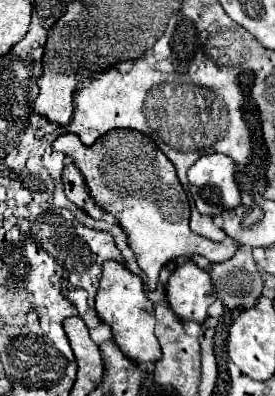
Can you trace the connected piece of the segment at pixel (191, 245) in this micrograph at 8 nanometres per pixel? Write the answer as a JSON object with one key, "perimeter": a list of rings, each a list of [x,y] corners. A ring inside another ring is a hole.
{"perimeter":[[[120,128],[120,130],[110,130],[108,134],[100,136],[92,146],[84,146],[76,134],[64,134],[64,136],[54,140],[52,148],[56,152],[62,152],[62,154],[74,158],[74,164],[82,170],[82,174],[86,178],[86,184],[88,184],[88,190],[90,190],[90,196],[94,198],[94,202],[102,210],[106,210],[106,212],[110,212],[112,216],[118,218],[118,224],[128,234],[128,244],[130,244],[132,252],[136,254],[138,266],[148,276],[148,288],[150,290],[156,288],[160,268],[170,260],[176,260],[180,256],[190,258],[194,254],[200,254],[200,256],[208,258],[210,262],[226,262],[234,256],[234,252],[238,248],[236,242],[228,242],[228,244],[212,242],[212,240],[198,236],[190,230],[190,226],[188,226],[190,204],[188,204],[186,192],[184,192],[184,188],[182,188],[182,184],[176,176],[176,168],[166,158],[166,154],[154,144],[154,140],[150,136],[136,132],[136,130]]]}

